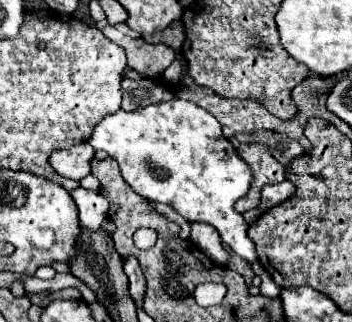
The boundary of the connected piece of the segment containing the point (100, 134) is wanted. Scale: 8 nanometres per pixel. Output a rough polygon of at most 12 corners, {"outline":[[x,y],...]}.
{"outline":[[183,99],[119,109],[89,145],[141,197],[253,263],[251,169]]}

